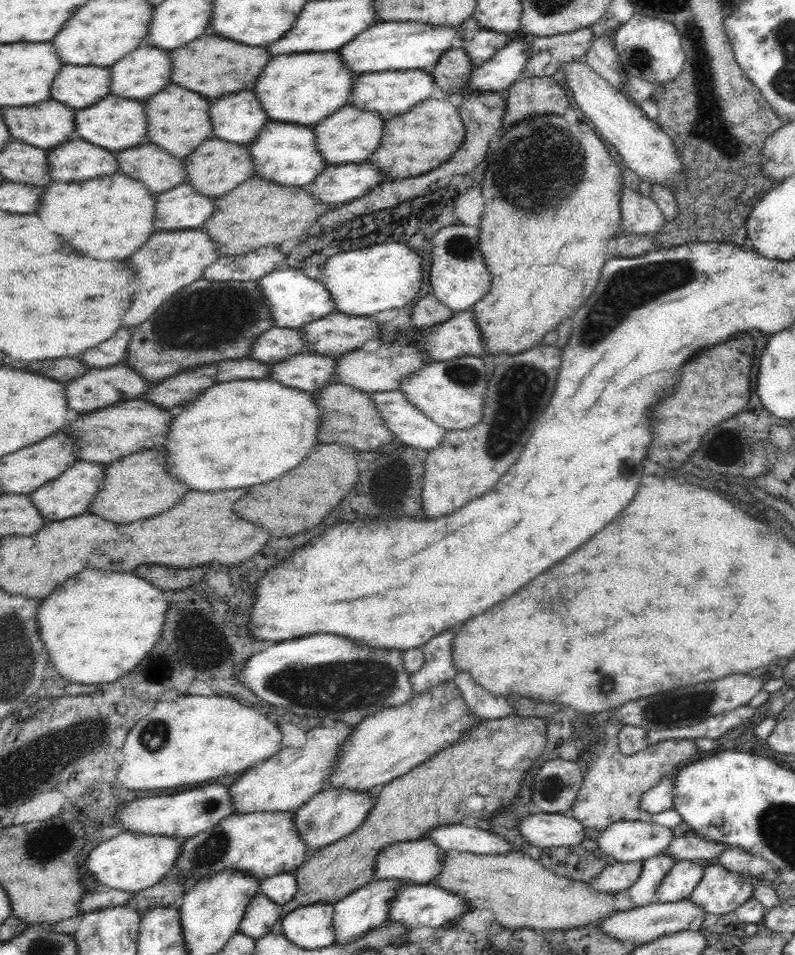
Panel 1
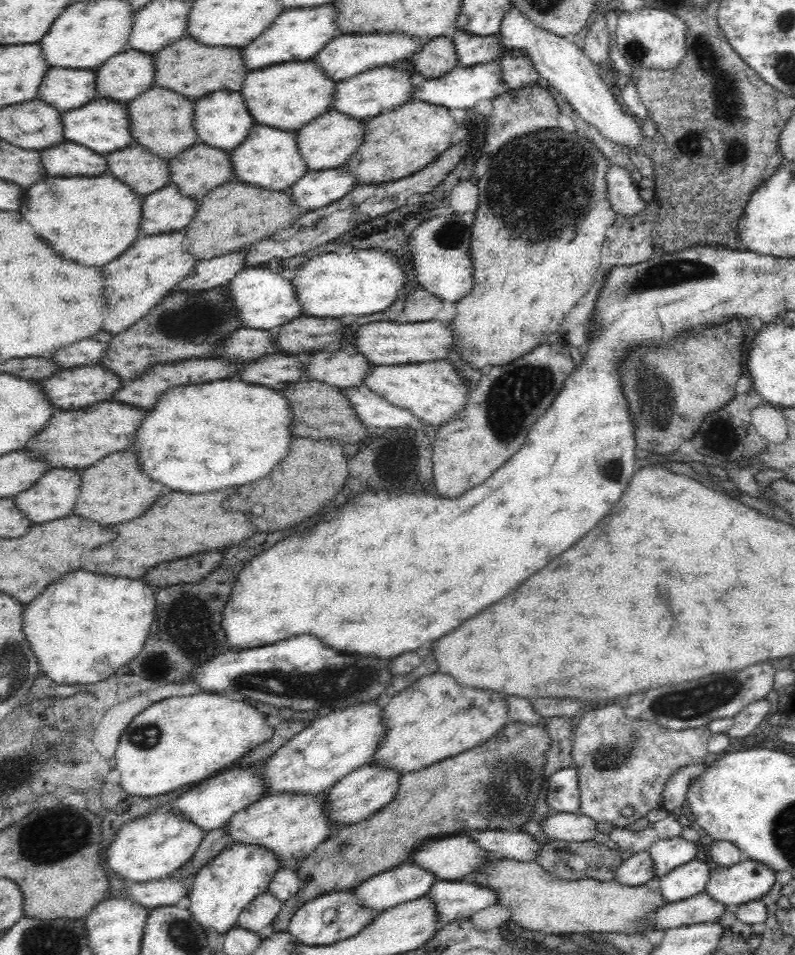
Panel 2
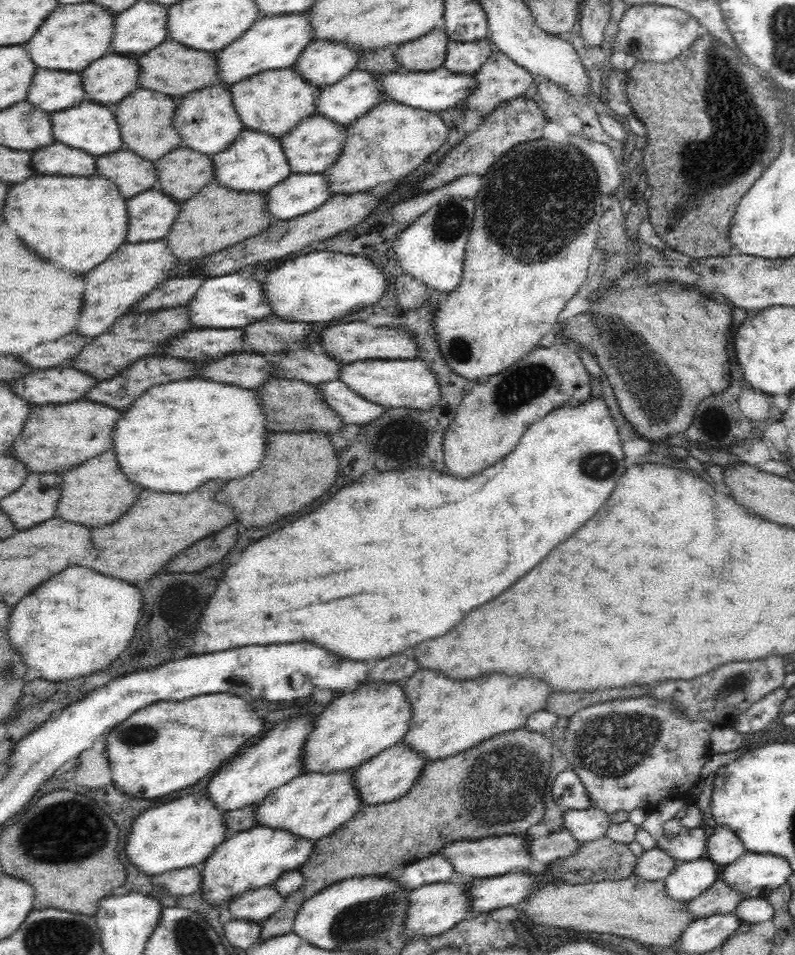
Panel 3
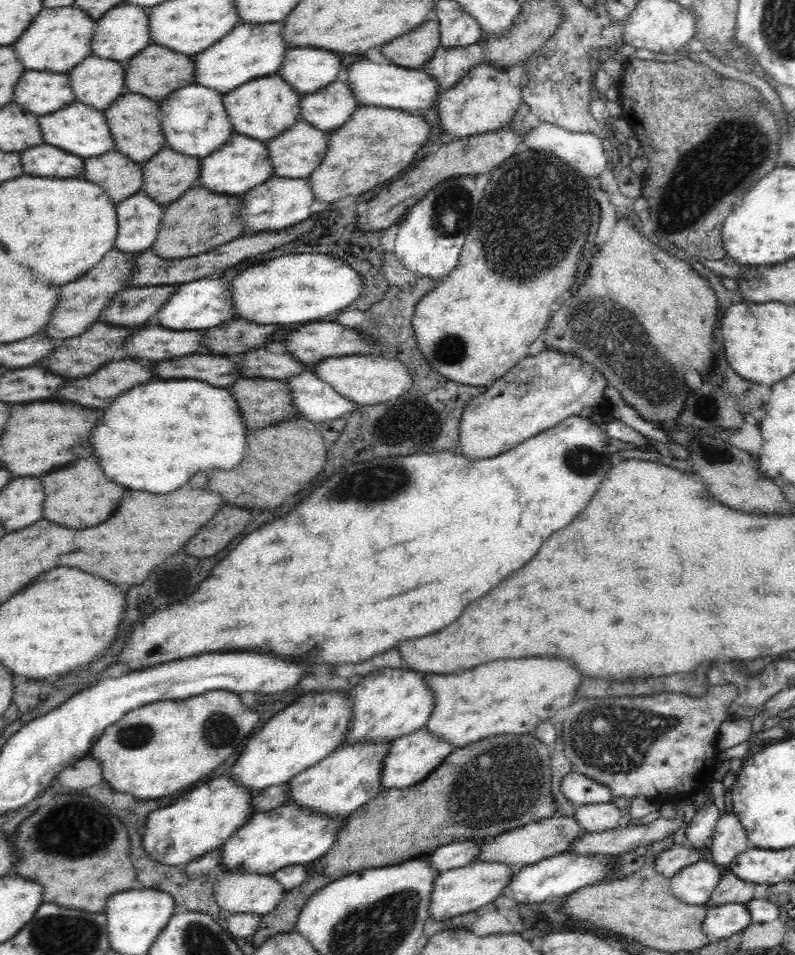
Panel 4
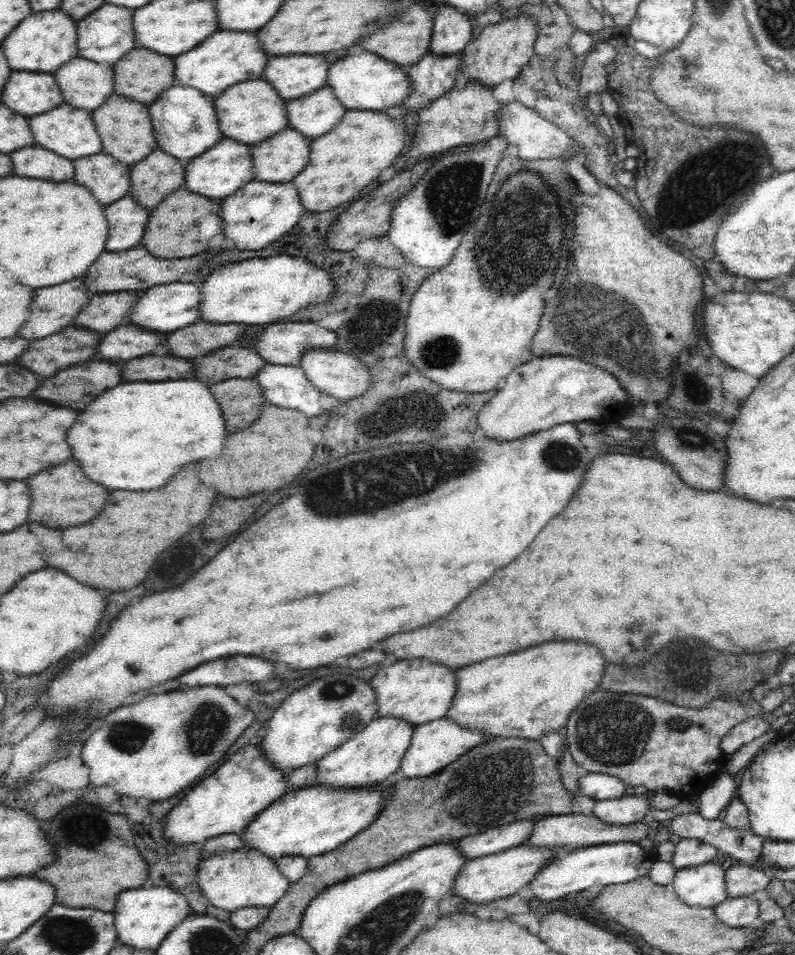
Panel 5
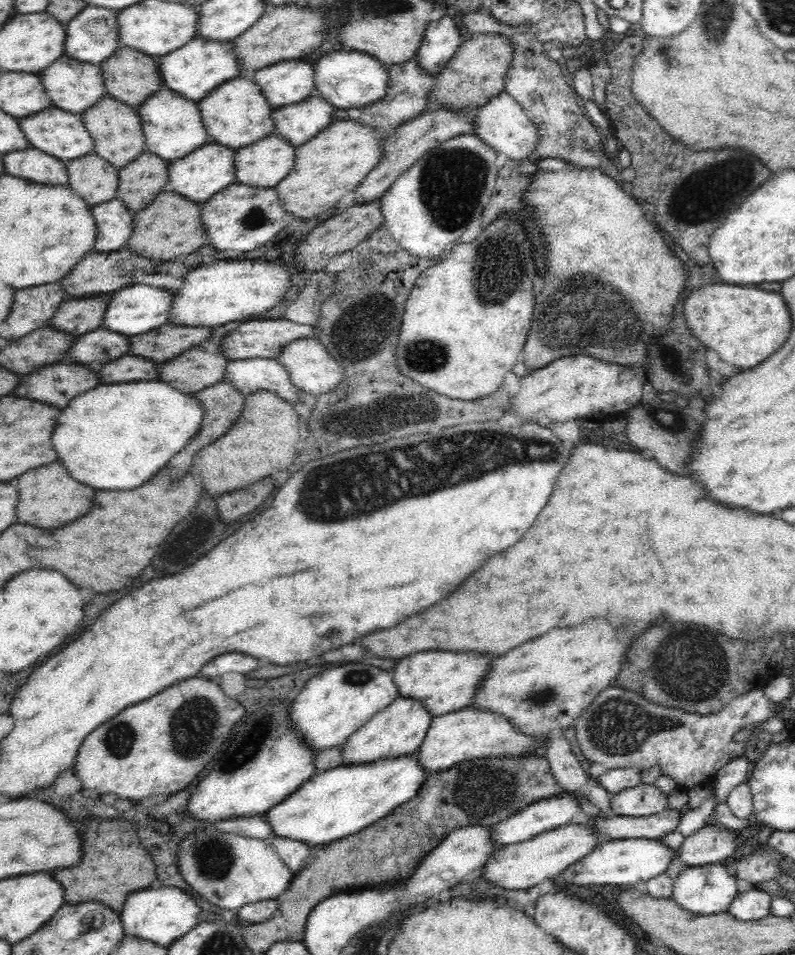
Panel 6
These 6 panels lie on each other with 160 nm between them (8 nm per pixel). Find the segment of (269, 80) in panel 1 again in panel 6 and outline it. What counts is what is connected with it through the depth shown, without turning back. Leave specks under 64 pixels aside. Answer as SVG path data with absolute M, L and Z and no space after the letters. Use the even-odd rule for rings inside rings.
M238 77L225 82L198 103L208 134L214 143L222 146L237 150L276 131L273 119L275 108L268 102L260 86L252 80Z

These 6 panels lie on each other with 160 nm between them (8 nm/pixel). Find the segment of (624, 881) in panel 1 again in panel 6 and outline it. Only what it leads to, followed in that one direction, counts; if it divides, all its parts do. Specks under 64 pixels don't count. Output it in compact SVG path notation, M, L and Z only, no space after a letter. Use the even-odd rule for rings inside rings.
M704 825L692 836L684 837L677 849L677 854L686 868L727 863L736 844L738 844L738 839L730 831L720 831L718 827Z

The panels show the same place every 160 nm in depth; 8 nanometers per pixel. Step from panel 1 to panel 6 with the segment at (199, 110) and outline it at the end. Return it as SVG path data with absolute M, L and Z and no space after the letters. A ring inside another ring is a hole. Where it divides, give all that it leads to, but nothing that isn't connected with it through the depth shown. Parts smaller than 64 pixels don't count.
M103 96L102 100L91 106L82 114L88 132L94 138L96 154L107 160L112 166L121 169L129 162L136 160L147 150L147 142L143 133L143 123L136 106L122 104L112 96Z

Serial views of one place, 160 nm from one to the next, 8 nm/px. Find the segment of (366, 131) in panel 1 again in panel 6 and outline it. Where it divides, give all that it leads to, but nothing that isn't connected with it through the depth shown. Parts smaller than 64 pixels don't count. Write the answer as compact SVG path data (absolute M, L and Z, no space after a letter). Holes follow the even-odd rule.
M278 131L235 152L236 180L240 184L275 187L294 168L296 146Z

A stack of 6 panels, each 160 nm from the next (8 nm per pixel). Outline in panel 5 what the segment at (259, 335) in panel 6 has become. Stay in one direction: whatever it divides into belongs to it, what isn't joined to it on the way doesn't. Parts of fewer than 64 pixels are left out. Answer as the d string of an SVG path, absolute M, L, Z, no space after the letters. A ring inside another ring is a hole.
M308 321L278 322L258 336L255 346L260 358L270 364L300 367L304 353L312 349L333 349L338 336L336 331Z

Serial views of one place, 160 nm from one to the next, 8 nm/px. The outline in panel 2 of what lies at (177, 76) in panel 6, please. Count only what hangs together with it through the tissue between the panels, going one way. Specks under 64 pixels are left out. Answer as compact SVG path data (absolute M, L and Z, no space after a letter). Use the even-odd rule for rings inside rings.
M335 3L286 9L254 42L244 50L244 64L250 70L258 70L266 66L306 61L315 59L322 49L339 36L339 28L335 23Z

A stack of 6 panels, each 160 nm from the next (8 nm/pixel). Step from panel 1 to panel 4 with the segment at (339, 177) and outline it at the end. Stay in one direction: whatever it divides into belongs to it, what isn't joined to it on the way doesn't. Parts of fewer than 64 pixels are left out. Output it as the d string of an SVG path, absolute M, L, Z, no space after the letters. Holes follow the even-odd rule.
M273 176L270 180L255 186L242 195L242 218L246 232L262 232L266 230L284 230L302 220L306 220L313 212L310 206L316 201L308 178L282 178Z

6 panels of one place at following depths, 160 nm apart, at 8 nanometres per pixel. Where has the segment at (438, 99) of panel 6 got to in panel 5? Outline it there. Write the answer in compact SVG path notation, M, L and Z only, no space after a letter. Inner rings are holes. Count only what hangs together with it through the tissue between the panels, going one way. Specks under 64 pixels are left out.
M518 14L516 18L502 20L498 24L484 26L463 50L464 63L459 73L464 78L475 78L484 86L496 87L503 80L512 80L534 57L535 44L539 38L537 20L529 14Z

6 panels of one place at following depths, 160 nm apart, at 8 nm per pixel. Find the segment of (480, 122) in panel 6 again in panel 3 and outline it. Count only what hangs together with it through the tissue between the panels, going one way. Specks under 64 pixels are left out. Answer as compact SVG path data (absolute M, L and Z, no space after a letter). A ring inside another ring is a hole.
M594 141L575 146L590 162L593 162L601 192L608 196L615 196L618 187L623 184L624 165L616 160L612 149L608 145Z

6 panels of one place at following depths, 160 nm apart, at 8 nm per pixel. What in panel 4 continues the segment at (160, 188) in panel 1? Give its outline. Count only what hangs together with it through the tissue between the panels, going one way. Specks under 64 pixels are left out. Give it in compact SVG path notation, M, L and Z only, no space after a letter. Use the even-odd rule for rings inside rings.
M108 152L100 158L84 160L84 176L90 182L100 182L112 202L122 202L133 194L140 192L144 178L142 178L143 164L132 162L120 152Z

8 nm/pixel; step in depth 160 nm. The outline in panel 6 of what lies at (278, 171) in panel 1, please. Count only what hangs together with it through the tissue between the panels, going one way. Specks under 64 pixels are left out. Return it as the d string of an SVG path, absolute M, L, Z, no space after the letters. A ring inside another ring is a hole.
M212 142L187 154L184 158L169 162L169 179L165 190L182 194L190 201L205 203L227 186L237 182L235 152L234 148Z

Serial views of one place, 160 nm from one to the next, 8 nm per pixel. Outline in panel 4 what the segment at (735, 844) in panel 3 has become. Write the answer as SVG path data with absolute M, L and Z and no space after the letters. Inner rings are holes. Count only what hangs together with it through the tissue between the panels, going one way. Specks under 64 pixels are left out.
M734 813L722 814L706 849L707 859L721 867L728 866L746 850L748 837Z

